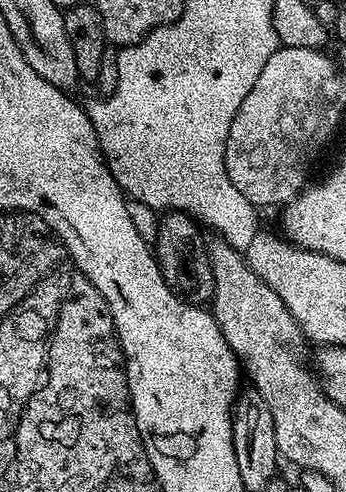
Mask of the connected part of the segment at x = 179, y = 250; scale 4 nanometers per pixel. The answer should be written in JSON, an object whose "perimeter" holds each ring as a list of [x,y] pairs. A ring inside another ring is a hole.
{"perimeter":[[[171,210],[159,218],[158,237],[152,244],[164,281],[171,289],[177,288],[195,305],[205,304],[214,294],[214,274],[210,268],[208,239],[202,236],[201,230],[203,231],[203,228],[197,219],[184,211]]]}

